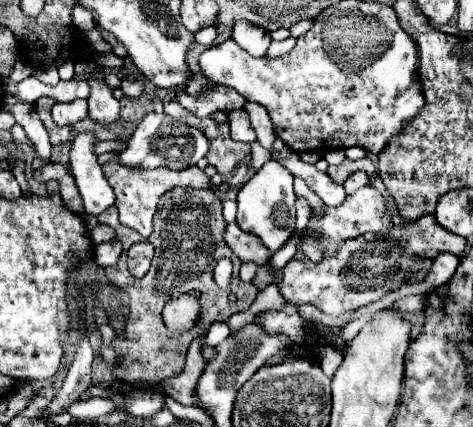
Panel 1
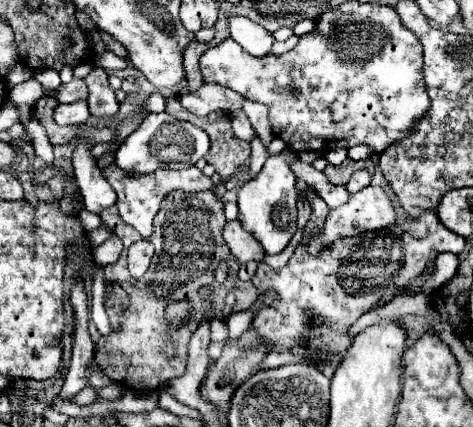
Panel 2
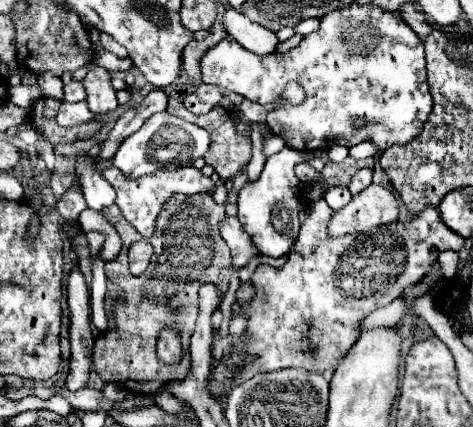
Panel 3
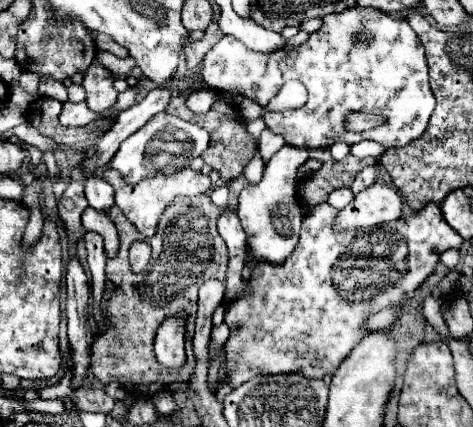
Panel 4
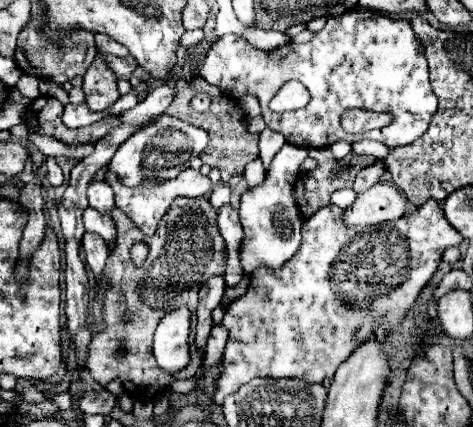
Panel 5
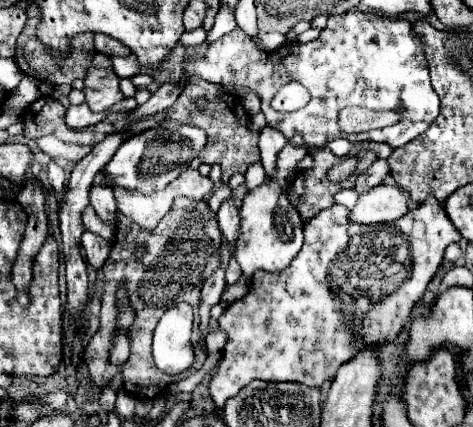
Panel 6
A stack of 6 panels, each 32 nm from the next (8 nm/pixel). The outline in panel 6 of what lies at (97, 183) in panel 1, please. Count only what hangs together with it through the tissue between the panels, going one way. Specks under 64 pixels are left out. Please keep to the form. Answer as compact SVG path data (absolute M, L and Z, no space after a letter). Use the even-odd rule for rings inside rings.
M94 184L90 188L90 206L98 212L98 216L102 220L110 220L110 222L116 220L116 216L114 216L116 200L114 200L114 192L112 192L110 186Z

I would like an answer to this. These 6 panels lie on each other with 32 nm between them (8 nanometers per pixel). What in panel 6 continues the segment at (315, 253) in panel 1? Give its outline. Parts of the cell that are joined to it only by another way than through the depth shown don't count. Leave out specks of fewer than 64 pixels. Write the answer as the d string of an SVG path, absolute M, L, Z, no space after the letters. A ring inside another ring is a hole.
M378 184L360 194L356 206L350 210L348 220L356 224L382 224L394 222L408 212L408 198L398 186Z

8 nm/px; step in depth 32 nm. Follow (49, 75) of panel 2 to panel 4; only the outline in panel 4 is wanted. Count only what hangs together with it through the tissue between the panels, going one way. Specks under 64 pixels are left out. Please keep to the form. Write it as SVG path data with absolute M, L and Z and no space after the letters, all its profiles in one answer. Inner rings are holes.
M42 76L40 78L38 88L40 96L52 96L52 98L56 98L56 100L60 100L60 102L66 100L66 98L64 98L64 96L66 96L64 84L49 76Z

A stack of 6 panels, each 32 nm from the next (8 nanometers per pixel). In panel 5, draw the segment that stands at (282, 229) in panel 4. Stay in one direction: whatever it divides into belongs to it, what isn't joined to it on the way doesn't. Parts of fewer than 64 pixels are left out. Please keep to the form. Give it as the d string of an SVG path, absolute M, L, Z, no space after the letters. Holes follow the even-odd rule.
M284 144L282 150L272 158L264 182L254 188L248 188L242 194L238 214L246 236L244 236L244 248L240 250L240 260L246 274L256 270L258 266L280 268L294 256L296 248L300 248L302 214L292 194L294 194L294 182L298 180L300 174L300 164L306 160L306 156L308 148L296 148L292 144Z

